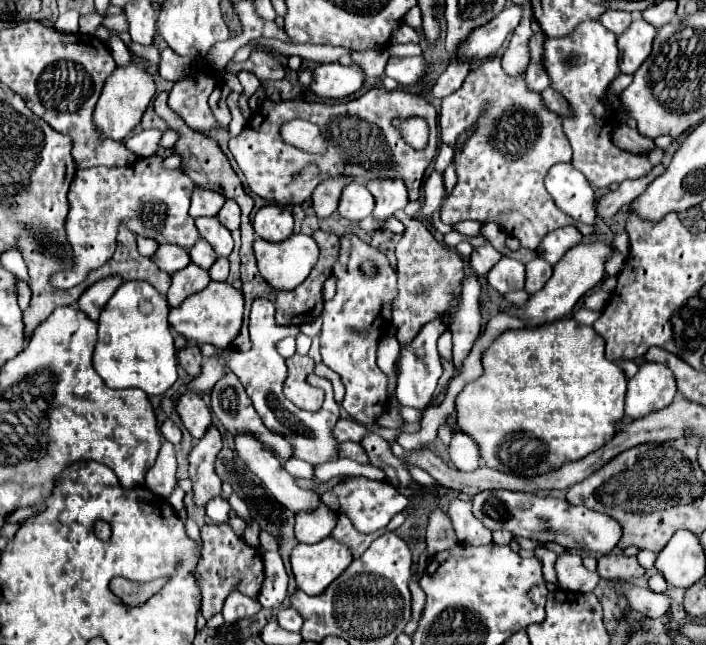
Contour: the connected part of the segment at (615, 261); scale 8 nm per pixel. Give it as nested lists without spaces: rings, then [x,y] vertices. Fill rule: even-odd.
[[[614,252],[609,260],[605,263],[605,271],[609,276],[617,276],[618,273],[624,267],[626,262],[626,256],[622,255],[619,252]]]

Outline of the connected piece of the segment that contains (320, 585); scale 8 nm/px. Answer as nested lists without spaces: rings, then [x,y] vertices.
[[[326,537],[314,545],[298,543],[292,549],[292,573],[296,577],[298,589],[308,595],[322,593],[328,583],[332,583],[350,563],[352,551],[348,545]]]

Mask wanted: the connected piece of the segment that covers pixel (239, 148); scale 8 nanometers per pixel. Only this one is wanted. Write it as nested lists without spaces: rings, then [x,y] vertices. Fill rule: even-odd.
[[[370,89],[368,93],[364,93],[358,99],[340,101],[340,103],[320,103],[320,101],[304,101],[304,99],[292,99],[292,101],[264,99],[262,107],[256,109],[252,113],[252,117],[248,119],[248,125],[244,127],[244,131],[236,139],[230,139],[230,151],[232,151],[238,167],[242,169],[250,189],[256,195],[260,195],[262,199],[266,199],[270,203],[278,203],[278,205],[300,205],[310,199],[312,191],[316,189],[316,185],[320,181],[338,177],[338,175],[352,177],[352,179],[366,179],[366,181],[368,181],[368,177],[398,177],[406,183],[410,199],[418,199],[424,171],[430,165],[430,161],[434,159],[438,145],[440,145],[440,129],[438,129],[436,107],[430,101],[426,101],[422,95],[416,95],[416,93],[410,93],[404,89],[402,91],[400,89],[394,89],[394,91]],[[404,113],[420,115],[430,125],[430,143],[426,149],[416,151],[412,147],[408,147],[402,141],[402,135],[392,127],[392,119],[404,117]],[[292,119],[306,119],[306,121],[312,121],[314,125],[318,125],[322,135],[326,137],[328,151],[324,155],[308,155],[306,151],[300,151],[298,147],[284,143],[280,137],[280,127],[284,121],[292,121]]]

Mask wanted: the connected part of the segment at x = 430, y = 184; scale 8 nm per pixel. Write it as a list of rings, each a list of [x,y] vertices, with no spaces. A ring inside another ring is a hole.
[[[432,171],[432,175],[426,179],[424,183],[424,207],[422,207],[422,213],[424,213],[424,219],[430,223],[432,221],[432,213],[438,209],[438,205],[442,203],[444,199],[444,173],[438,173],[438,171]]]

